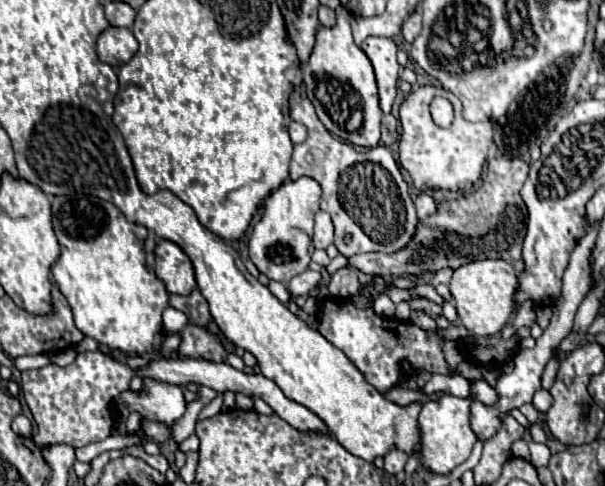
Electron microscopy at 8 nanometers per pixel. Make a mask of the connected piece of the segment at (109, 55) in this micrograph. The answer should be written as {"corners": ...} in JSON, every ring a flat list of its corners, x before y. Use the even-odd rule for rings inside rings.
{"corners":[[108,27,106,31,102,31,96,47,98,57,116,69,128,63,136,53,136,49,138,49,138,41,132,35,132,31,120,27]]}

